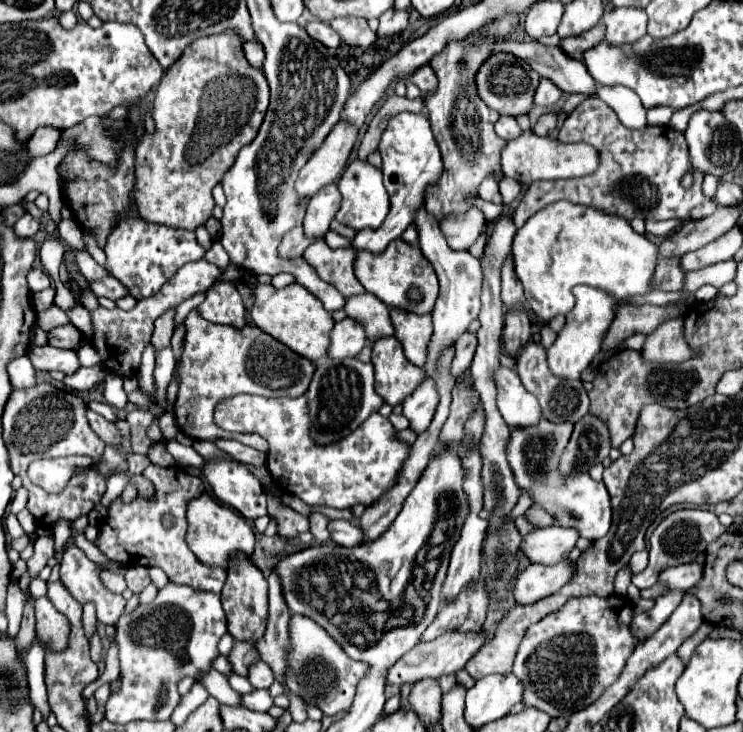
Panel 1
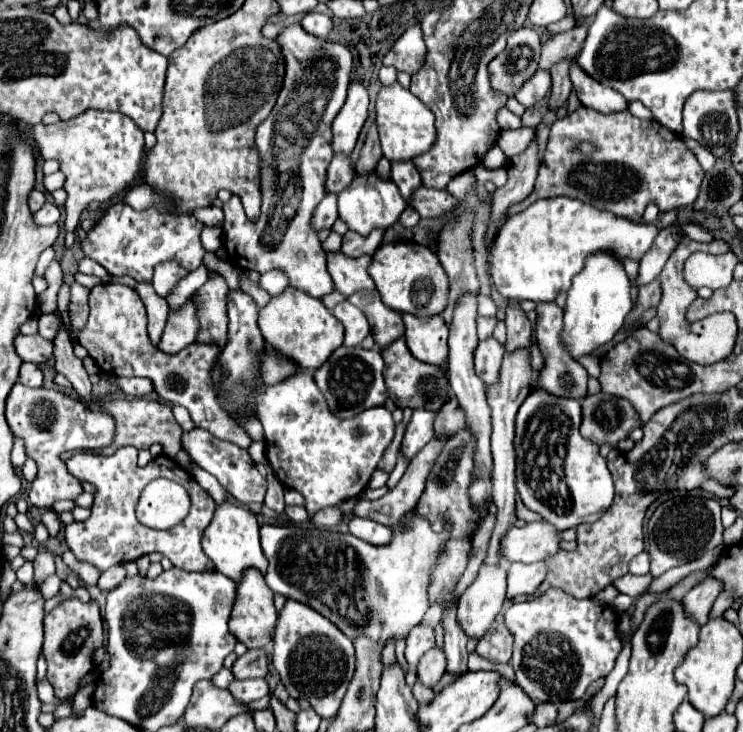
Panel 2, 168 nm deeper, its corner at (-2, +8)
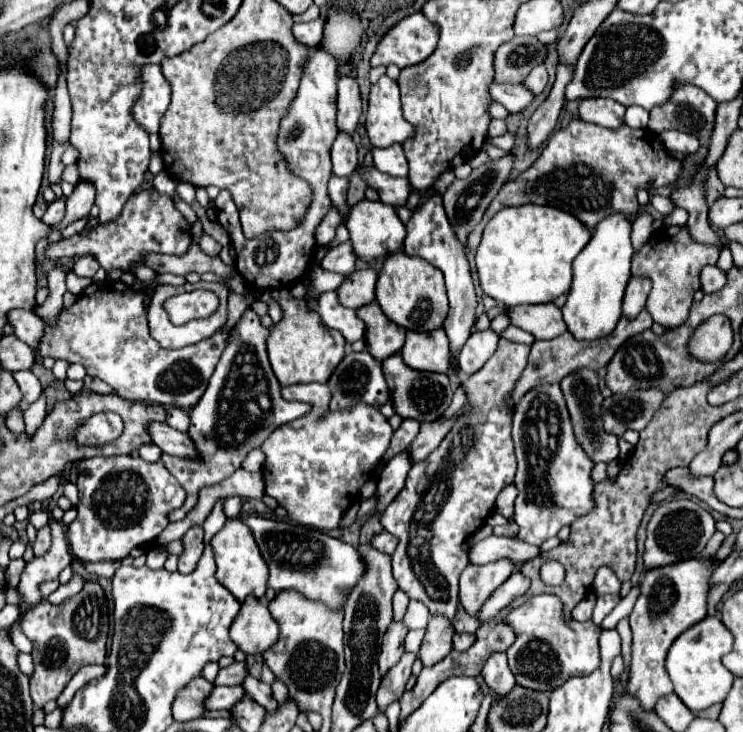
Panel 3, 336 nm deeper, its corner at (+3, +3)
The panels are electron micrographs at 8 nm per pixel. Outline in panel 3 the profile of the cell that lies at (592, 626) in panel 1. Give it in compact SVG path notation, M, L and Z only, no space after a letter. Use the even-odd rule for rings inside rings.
M537 595L509 613L507 623L515 629L517 639L507 649L509 667L519 685L551 693L569 677L589 675L599 667L599 635L601 627L593 621L565 621L561 601L555 595Z

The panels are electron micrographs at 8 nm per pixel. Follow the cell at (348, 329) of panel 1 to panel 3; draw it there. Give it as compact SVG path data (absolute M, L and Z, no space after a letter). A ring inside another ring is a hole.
M335 291L321 293L317 297L315 311L321 315L323 323L329 329L337 329L347 339L347 343L353 343L365 337L365 323L357 317L353 309L347 309L339 303L339 297L335 295Z

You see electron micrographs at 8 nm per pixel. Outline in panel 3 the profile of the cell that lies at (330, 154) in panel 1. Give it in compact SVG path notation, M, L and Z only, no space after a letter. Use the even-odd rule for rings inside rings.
M345 75L337 81L337 125L339 131L353 133L361 117L361 93L353 77Z

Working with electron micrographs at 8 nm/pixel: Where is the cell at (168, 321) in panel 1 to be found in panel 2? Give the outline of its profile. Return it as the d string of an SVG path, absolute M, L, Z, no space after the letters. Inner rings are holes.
M162 262L160 266L154 268L154 278L152 278L152 286L156 290L158 296L168 298L168 294L178 286L178 282L188 274L188 270L184 270L182 266L178 266L176 262Z

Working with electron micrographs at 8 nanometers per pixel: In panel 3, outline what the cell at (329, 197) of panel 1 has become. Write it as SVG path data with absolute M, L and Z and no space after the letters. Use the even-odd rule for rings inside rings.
M343 133L337 135L331 149L331 159L333 159L333 175L337 177L347 177L357 169L359 165L357 145L351 135L343 135Z

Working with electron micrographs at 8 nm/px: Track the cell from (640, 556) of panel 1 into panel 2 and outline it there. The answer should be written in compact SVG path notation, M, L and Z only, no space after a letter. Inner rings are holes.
M640 552L632 562L630 562L630 574L644 575L650 566L650 556L648 552Z

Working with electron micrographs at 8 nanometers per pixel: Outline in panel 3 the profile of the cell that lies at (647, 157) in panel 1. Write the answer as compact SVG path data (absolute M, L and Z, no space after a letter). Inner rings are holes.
M581 119L571 121L565 129L559 129L549 137L551 141L539 155L539 159L515 179L507 181L499 195L487 207L483 219L467 237L467 255L471 255L479 241L487 221L501 211L503 207L513 205L553 205L565 213L577 217L587 229L593 229L603 217L611 215L611 211L621 211L627 217L633 217L639 211L637 203L637 189L647 189L647 183L653 179L657 187L669 185L677 181L681 173L681 163L671 159L665 153L661 139L649 129L631 129L627 125L619 127L617 131L583 123Z

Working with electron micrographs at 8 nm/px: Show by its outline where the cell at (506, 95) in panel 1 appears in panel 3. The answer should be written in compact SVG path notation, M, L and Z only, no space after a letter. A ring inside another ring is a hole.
M515 37L501 45L495 55L495 81L521 83L529 71L547 59L547 47L537 37Z

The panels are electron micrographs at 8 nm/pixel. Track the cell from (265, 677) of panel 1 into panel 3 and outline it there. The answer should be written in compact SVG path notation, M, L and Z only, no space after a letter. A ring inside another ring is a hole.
M233 663L225 669L219 669L213 685L241 685L245 675L247 675L247 665L245 663Z

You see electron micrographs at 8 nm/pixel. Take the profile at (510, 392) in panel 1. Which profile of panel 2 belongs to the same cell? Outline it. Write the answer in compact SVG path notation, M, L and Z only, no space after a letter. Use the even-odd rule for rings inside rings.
M494 338L478 342L474 354L474 366L476 366L476 374L484 380L484 384L492 386L498 382L502 356L504 356L504 346L500 346Z

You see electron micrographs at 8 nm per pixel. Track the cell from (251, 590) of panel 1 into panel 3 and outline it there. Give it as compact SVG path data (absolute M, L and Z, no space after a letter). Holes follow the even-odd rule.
M249 597L231 625L231 639L245 655L261 655L279 639L279 627L261 599Z

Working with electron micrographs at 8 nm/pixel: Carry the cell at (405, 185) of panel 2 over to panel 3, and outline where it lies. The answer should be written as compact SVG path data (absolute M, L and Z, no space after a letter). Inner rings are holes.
M399 143L385 149L379 149L379 147L373 149L373 163L383 173L389 173L395 177L407 177L407 159Z

